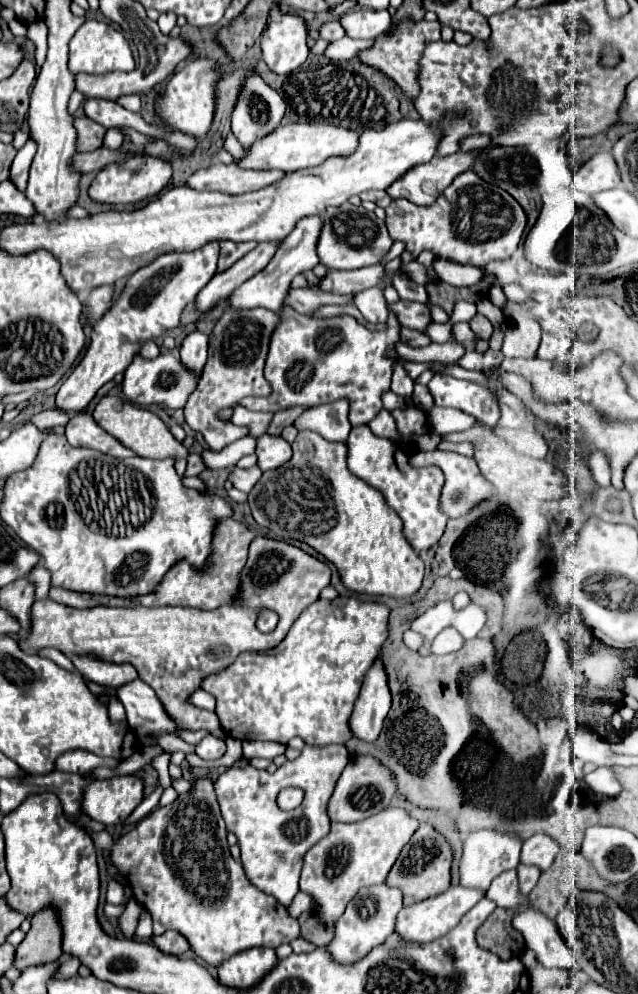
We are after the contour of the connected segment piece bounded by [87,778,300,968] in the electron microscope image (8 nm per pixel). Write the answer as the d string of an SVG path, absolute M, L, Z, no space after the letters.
M198 778L188 794L180 794L170 806L152 810L118 840L114 840L106 830L87 833L97 847L110 848L112 862L126 876L134 898L152 914L154 934L162 934L166 930L180 932L194 954L214 968L220 968L224 960L238 952L258 946L278 948L300 936L298 920L292 918L276 898L256 890L244 876L242 864L232 858L226 842L226 826L222 822L210 778Z

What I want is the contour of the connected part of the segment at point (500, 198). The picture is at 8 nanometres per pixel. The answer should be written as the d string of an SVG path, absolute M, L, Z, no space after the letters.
M468 170L458 174L454 182L430 206L416 206L404 198L392 200L390 206L386 208L386 228L392 240L400 240L406 244L406 252L410 252L412 258L418 258L420 252L430 250L436 258L484 268L492 260L508 260L514 254L522 238L522 232L526 228L526 214L510 194L498 190L498 186L494 184L482 182L482 178L478 178L474 172Z

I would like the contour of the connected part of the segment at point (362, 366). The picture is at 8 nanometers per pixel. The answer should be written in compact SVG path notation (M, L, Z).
M284 308L282 322L278 330L274 330L270 340L270 352L266 358L266 370L264 370L264 376L272 386L272 394L270 398L256 398L256 396L244 398L237 405L246 406L248 410L258 410L258 412L278 412L294 406L318 406L318 404L346 398L350 402L350 414L348 414L350 424L366 424L382 410L382 394L390 390L390 378L394 372L396 358L386 356L386 350L396 348L398 342L400 342L400 322L394 316L394 312L389 312L386 330L376 332L376 330L368 330L354 316L348 316L348 314L316 320L316 318L298 314L290 308Z

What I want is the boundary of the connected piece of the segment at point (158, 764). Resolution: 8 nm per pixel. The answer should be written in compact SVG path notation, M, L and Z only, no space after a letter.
M163 752L152 761L152 766L158 773L159 782L164 789L171 786L171 778L169 775L170 752Z

